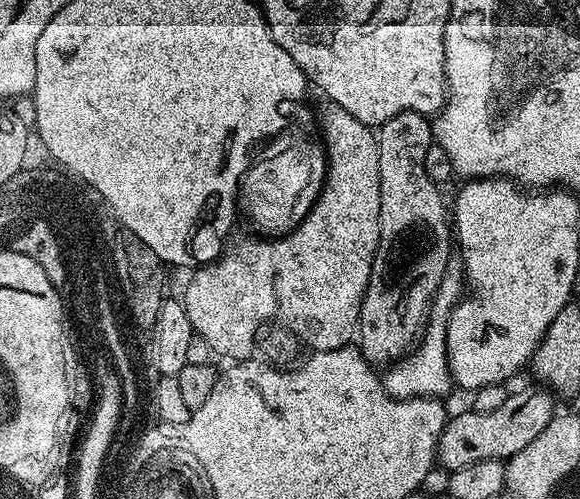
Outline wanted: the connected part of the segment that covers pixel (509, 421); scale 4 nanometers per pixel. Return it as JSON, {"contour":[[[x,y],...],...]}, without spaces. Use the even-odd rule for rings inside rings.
{"contour":[[[548,390],[513,391],[503,401],[500,409],[492,413],[479,413],[466,409],[462,415],[457,415],[448,420],[439,437],[437,446],[437,463],[445,466],[446,472],[463,469],[463,465],[475,465],[475,461],[499,459],[508,461],[512,455],[519,453],[519,449],[527,449],[543,429],[553,420],[555,408],[554,396]]]}

